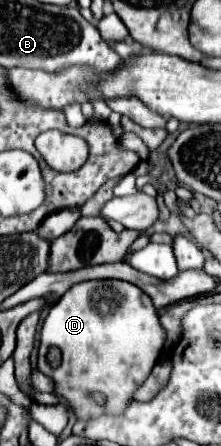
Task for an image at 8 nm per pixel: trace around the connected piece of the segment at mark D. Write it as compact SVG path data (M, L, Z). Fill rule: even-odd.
M100 279L100 281L82 281L70 287L48 311L42 331L40 331L40 349L38 349L38 371L54 381L54 395L62 397L70 411L78 419L96 419L100 415L120 415L130 405L134 391L146 381L148 373L154 369L162 347L166 343L166 331L160 325L158 311L152 299L128 281ZM56 345L62 349L62 365L50 367L46 363L48 349ZM100 391L106 395L104 405L96 405L88 393Z

